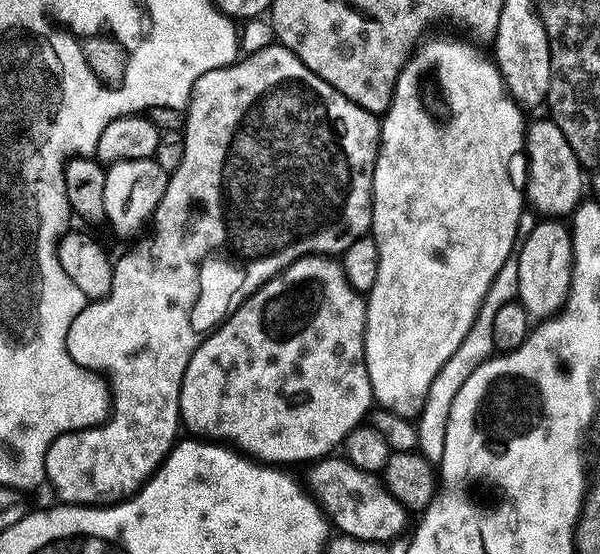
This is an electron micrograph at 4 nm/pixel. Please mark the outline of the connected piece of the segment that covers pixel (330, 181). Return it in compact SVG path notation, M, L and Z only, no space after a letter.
M276 42L265 50L244 55L235 63L209 70L197 78L191 91L191 102L185 109L185 127L182 131L185 142L185 158L181 158L181 166L170 173L167 178L167 189L157 206L155 215L149 224L149 231L140 235L135 244L120 260L113 264L113 282L111 293L93 300L83 307L81 314L73 318L73 326L69 326L67 349L81 367L91 372L102 374L110 389L111 415L97 428L83 428L80 432L66 432L57 437L45 454L46 483L60 496L62 503L67 506L110 506L121 500L130 500L144 484L150 480L156 470L170 457L172 448L177 443L181 432L179 419L179 395L181 394L181 378L185 378L185 366L189 366L189 358L201 346L206 336L211 335L227 317L241 307L244 302L256 292L262 284L269 282L279 272L283 272L293 262L303 256L338 257L357 238L368 235L371 230L371 179L379 153L381 136L363 136L359 144L351 144L351 136L347 136L347 148L343 144L339 124L355 124L355 136L363 136L363 132L371 132L371 128L363 128L363 108L357 106L349 98L339 100L339 92L325 78L313 74L305 62L297 54L293 54Z

